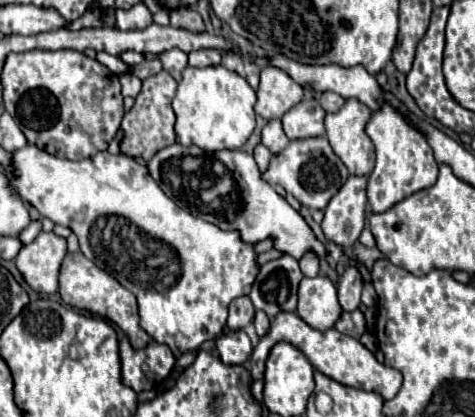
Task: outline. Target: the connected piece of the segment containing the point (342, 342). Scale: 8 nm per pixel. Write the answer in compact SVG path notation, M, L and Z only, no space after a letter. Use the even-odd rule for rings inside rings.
M280 311L272 321L270 321L270 329L268 333L258 341L252 357L250 357L250 373L252 379L262 379L264 377L264 369L266 369L266 359L270 355L270 349L280 343L286 341L292 343L296 349L300 349L310 363L314 365L314 369L318 369L320 373L328 375L330 379L348 385L348 387L356 387L356 389L364 389L364 391L374 391L378 395L382 395L384 399L392 399L398 389L400 389L400 381L402 381L402 373L386 367L382 363L376 361L376 357L354 337L348 337L336 329L328 329L328 331L318 331L312 329L298 313L294 311Z

